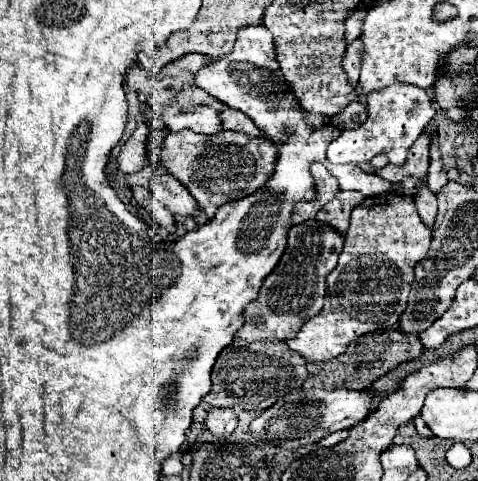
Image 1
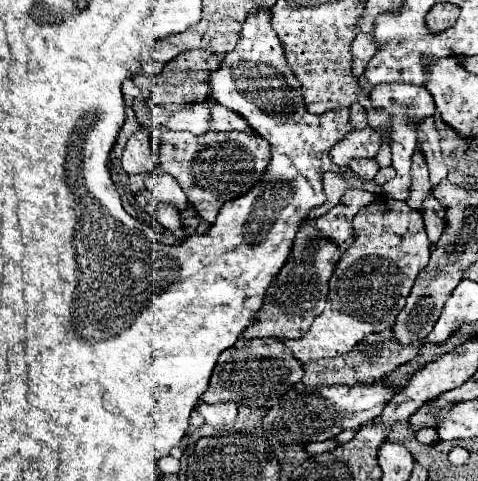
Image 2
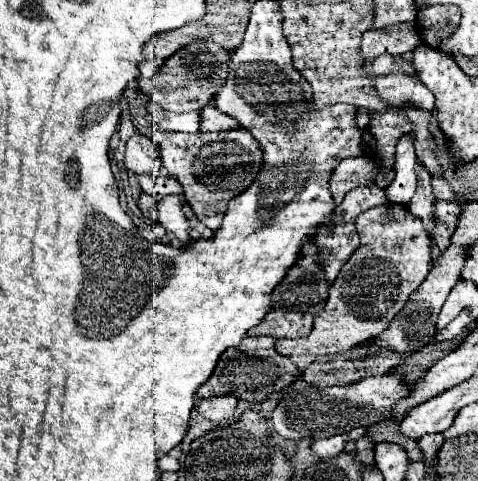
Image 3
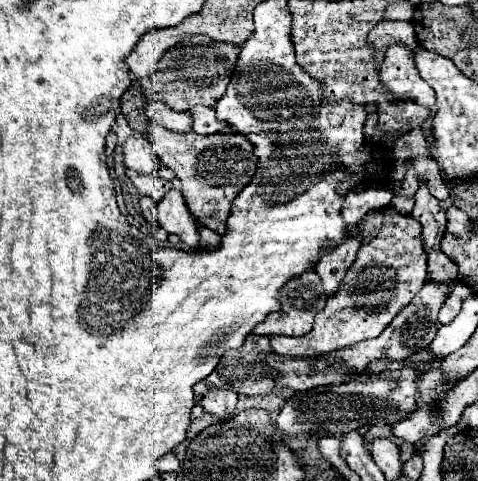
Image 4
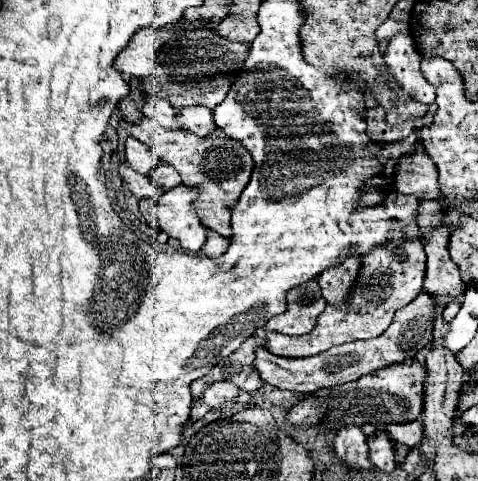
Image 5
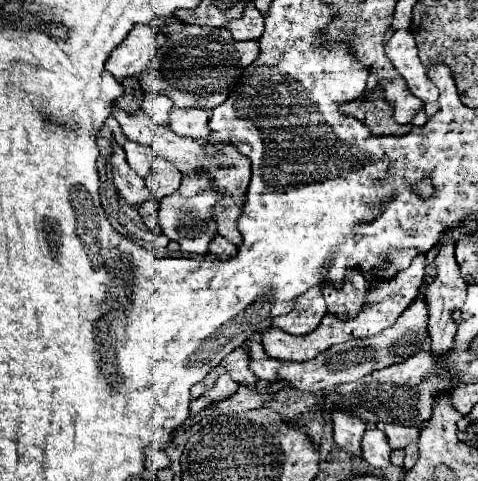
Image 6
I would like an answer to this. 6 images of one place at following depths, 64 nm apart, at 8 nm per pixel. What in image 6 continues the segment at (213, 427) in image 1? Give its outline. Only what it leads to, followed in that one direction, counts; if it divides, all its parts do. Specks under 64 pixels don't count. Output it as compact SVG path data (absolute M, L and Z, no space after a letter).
M224 374L224 376L220 376L216 380L214 388L210 388L210 390L204 392L204 398L214 404L214 402L220 402L220 400L226 400L228 396L234 396L236 388L238 388L238 384L228 374Z

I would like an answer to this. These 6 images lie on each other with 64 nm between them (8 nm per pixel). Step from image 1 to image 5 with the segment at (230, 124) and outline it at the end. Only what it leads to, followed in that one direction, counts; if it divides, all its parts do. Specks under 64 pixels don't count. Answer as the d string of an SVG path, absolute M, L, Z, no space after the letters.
M186 106L180 110L178 122L184 130L194 132L196 136L210 136L218 130L212 120L212 110L206 106Z

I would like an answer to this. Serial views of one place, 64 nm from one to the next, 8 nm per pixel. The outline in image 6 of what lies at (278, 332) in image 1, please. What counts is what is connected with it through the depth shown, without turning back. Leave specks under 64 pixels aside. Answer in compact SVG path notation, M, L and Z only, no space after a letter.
M310 288L308 292L304 292L304 296L296 296L292 312L286 316L276 316L276 320L272 320L272 326L288 334L302 336L312 332L320 324L324 314L326 302L322 298L320 288Z

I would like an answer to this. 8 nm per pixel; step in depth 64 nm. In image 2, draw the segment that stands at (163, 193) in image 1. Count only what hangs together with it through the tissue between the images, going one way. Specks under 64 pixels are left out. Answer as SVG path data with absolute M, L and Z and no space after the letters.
M152 174L152 176L148 176L146 178L146 188L154 194L156 200L174 204L180 212L192 208L186 194L184 194L184 190L180 188L180 184L170 174Z

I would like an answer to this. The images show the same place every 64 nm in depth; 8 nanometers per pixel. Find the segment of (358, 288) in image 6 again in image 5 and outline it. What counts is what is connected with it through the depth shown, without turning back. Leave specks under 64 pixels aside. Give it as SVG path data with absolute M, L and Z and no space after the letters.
M344 256L344 260L336 268L328 268L328 272L322 272L318 276L318 284L322 288L322 296L328 304L342 304L356 280L356 274L360 270L360 258L358 256Z

